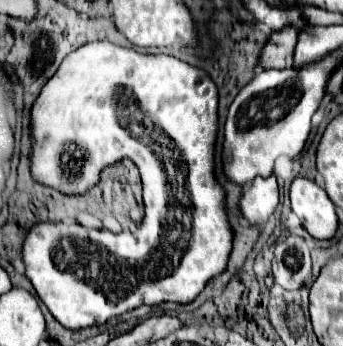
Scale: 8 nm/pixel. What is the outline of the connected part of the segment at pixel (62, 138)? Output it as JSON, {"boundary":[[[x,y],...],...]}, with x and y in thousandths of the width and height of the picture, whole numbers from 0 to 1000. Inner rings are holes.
{"boundary":[[[274,118],[257,130],[239,130],[233,142],[210,147],[181,188],[169,194],[169,205],[157,211],[152,228],[140,228],[140,240],[128,246],[122,269],[105,280],[105,292],[93,298],[93,321],[87,321],[87,408],[93,408],[93,431],[87,431],[87,500],[93,517],[117,535],[140,535],[157,552],[198,564],[198,569],[222,569],[222,564],[245,564],[251,552],[262,552],[274,535],[292,529],[292,500],[303,494],[303,483],[327,477],[332,465],[344,465],[344,448],[362,448],[373,460],[385,460],[397,471],[397,483],[408,488],[408,512],[420,529],[420,552],[443,552],[443,558],[420,558],[420,592],[426,592],[426,627],[408,645],[402,668],[356,668],[356,673],[321,673],[321,668],[251,668],[239,656],[140,656],[140,650],[111,650],[99,668],[82,673],[76,697],[70,697],[70,766],[76,766],[76,801],[93,812],[117,870],[140,887],[140,899],[157,910],[157,922],[187,939],[192,951],[251,951],[251,945],[274,945],[274,939],[297,939],[327,916],[344,916],[367,899],[385,899],[408,882],[466,882],[466,876],[525,876],[525,882],[548,882],[560,876],[606,824],[606,812],[618,812],[624,801],[647,795],[665,772],[665,749],[676,731],[676,697],[682,697],[682,662],[671,650],[671,621],[659,604],[659,552],[653,540],[636,529],[630,517],[630,471],[624,471],[624,448],[630,448],[630,402],[636,402],[636,257],[618,240],[618,228],[513,171],[513,165],[490,165],[490,159],[414,159],[391,142],[362,142],[344,136],[321,118]]]}

